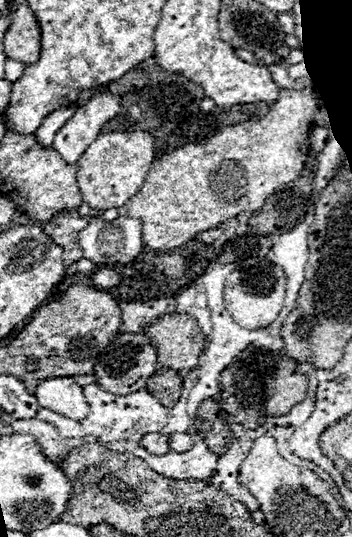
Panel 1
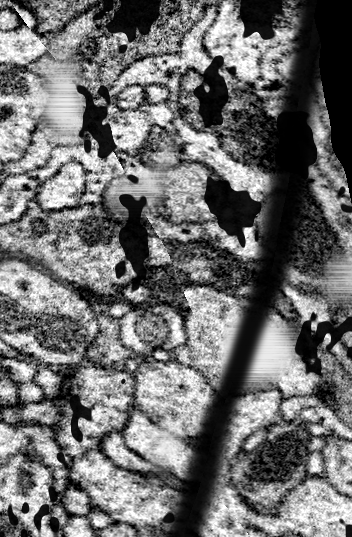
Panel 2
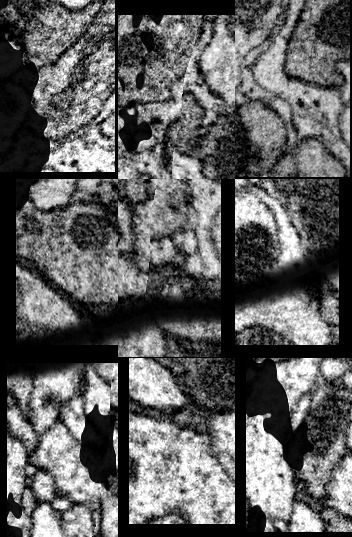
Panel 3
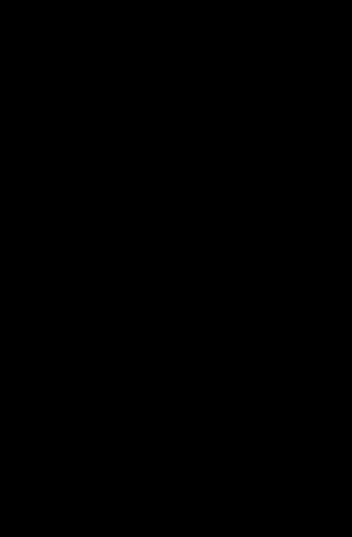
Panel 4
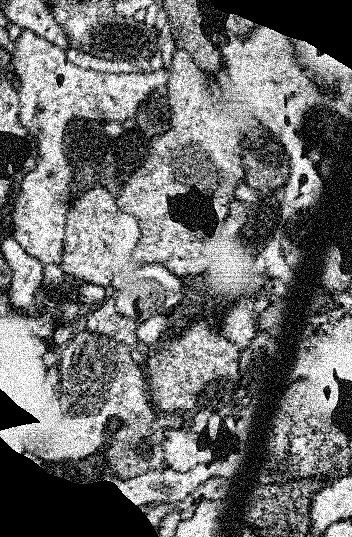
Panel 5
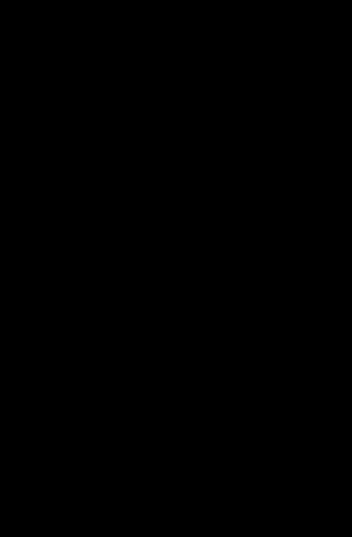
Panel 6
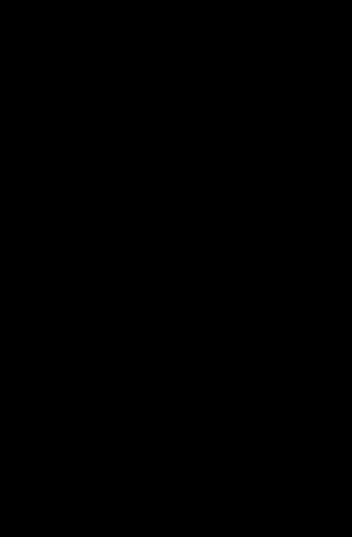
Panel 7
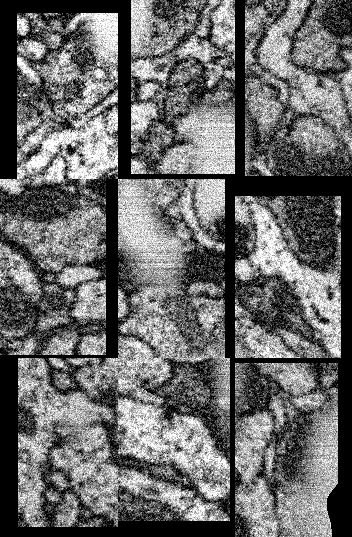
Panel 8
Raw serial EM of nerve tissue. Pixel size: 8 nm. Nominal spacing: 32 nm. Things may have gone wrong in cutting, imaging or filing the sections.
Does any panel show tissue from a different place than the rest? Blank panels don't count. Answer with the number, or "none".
none

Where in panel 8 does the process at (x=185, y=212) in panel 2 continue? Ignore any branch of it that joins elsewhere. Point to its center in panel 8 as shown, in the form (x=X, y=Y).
(x=184, y=169)

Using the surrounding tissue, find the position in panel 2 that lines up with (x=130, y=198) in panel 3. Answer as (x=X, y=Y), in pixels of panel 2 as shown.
(x=161, y=165)

